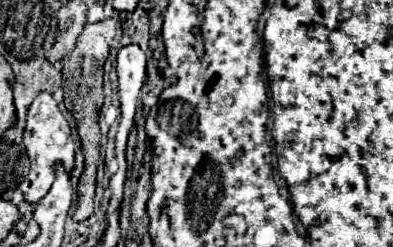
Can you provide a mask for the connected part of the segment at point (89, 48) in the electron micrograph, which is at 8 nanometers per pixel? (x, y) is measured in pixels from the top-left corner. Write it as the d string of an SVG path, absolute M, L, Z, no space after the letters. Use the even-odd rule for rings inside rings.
M108 18L96 24L86 24L82 34L76 40L74 50L62 60L64 68L64 104L72 112L78 134L82 140L82 152L84 152L84 172L78 182L78 206L74 212L74 220L86 220L94 212L94 186L96 186L96 166L100 160L100 130L98 130L98 112L104 102L102 94L102 66L108 58L108 44L116 36L116 20Z

